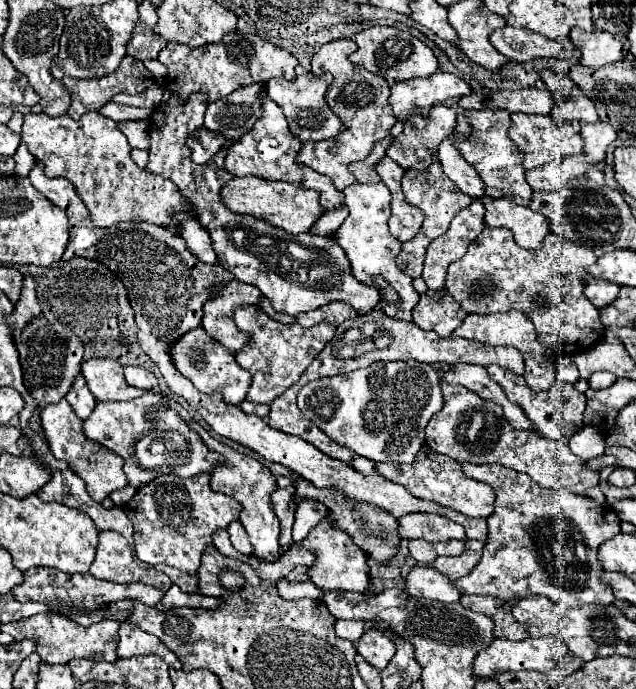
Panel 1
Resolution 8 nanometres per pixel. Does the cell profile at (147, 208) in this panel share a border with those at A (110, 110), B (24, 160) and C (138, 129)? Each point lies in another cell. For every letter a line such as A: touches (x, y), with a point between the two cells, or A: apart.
A: touches (107, 117)
B: touches (28, 149)
C: touches (124, 135)

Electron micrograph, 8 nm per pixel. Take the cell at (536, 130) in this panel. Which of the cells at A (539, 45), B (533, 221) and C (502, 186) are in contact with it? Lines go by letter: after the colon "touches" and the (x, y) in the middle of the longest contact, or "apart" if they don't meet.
A: apart
B: apart
C: touches (515, 144)

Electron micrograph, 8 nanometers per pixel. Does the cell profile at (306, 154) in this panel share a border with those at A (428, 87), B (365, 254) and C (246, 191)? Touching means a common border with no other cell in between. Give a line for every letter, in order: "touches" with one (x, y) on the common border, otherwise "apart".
A: touches (391, 104)
B: touches (347, 185)
C: apart

